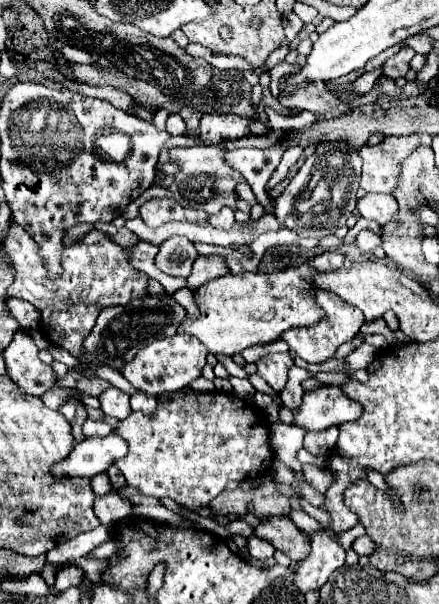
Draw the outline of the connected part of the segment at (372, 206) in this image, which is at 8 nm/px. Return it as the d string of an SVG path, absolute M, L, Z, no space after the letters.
M368 193L358 201L358 211L366 219L374 219L380 225L386 225L392 221L392 217L398 213L398 203L392 195L380 195L380 193Z

